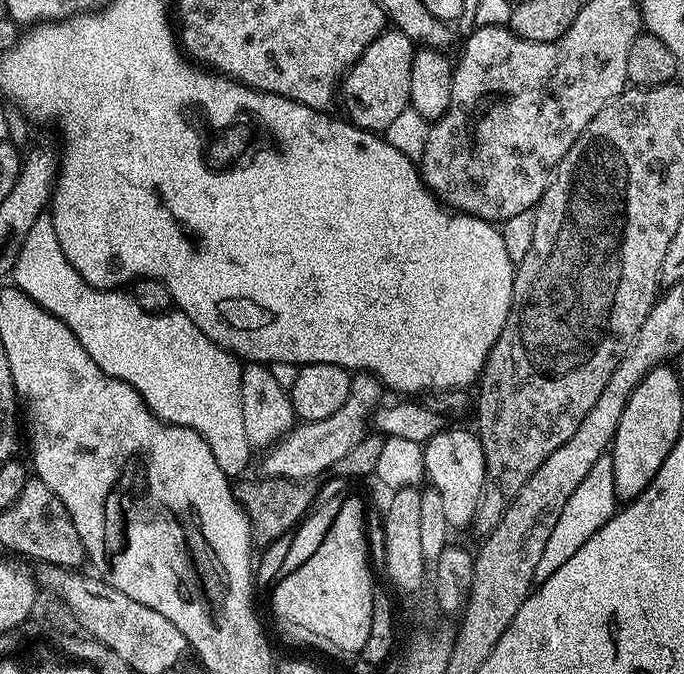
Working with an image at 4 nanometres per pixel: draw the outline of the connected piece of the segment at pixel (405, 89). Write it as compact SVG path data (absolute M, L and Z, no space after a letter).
M395 30L380 33L370 46L357 58L355 64L344 75L338 89L338 100L344 103L343 115L349 124L367 132L382 134L402 110L409 108L410 66L417 45L410 37Z

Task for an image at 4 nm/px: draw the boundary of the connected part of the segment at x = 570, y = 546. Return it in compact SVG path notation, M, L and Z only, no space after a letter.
M604 455L594 462L590 474L582 478L578 490L570 494L570 502L566 502L566 510L562 510L562 518L558 518L550 538L546 542L546 550L542 550L542 558L538 561L538 570L536 571L536 580L541 581L550 578L558 566L563 566L570 558L574 558L574 553L587 542L591 536L606 522L611 520L618 511L618 497L614 490L614 462L611 455Z

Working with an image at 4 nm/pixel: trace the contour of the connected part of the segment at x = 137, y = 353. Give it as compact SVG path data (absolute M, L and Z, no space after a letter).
M48 214L34 218L34 226L30 226L30 231L26 233L22 250L18 250L10 280L34 303L70 326L82 350L86 350L86 354L90 354L90 358L98 362L106 375L129 384L158 419L165 424L197 432L206 446L210 446L218 466L230 478L239 477L243 473L240 471L247 466L248 459L254 456L254 450L248 445L246 426L242 426L242 394L238 390L237 361L230 358L224 348L210 342L210 338L206 338L206 334L202 334L202 330L198 330L198 326L190 322L187 314L179 310L147 312L132 300L127 291L90 286L82 278L82 274L78 274L78 270L74 270L70 262L66 262L66 254L62 254L62 246L58 246L58 234L54 234L52 218Z

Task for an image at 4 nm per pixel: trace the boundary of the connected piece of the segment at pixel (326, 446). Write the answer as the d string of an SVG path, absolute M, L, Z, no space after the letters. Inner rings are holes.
M355 373L352 376L350 392L346 396L346 401L342 404L341 409L336 414L320 420L305 421L295 425L278 443L271 446L263 453L262 470L265 477L271 479L299 480L306 482L317 479L316 476L322 472L333 469L338 461L346 456L360 444L368 430L372 413L376 411L381 403L380 396L384 394L382 386L375 376L368 373Z

